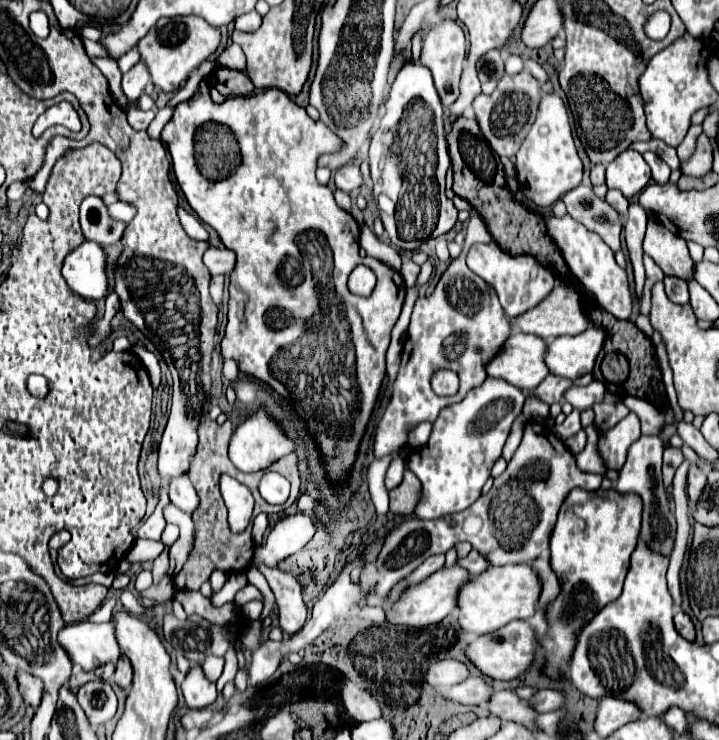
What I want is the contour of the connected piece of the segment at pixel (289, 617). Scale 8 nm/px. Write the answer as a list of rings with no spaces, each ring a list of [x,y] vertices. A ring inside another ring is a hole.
[[[259,565],[259,571],[267,577],[269,587],[275,593],[277,605],[279,605],[279,625],[285,633],[293,635],[297,633],[307,619],[307,607],[301,597],[301,585],[295,577],[275,569],[269,569],[265,565]]]

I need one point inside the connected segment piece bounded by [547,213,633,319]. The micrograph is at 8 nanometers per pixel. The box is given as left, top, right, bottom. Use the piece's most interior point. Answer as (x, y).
(590, 260)

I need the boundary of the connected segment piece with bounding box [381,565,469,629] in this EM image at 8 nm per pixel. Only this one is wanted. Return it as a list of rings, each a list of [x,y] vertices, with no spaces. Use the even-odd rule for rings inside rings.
[[[459,565],[443,567],[443,569],[435,571],[433,575],[429,575],[425,581],[407,587],[399,595],[397,601],[389,603],[387,599],[383,599],[381,605],[385,609],[385,617],[393,625],[405,625],[405,627],[417,627],[417,629],[435,625],[443,617],[447,617],[453,609],[457,609],[457,593],[459,593],[459,587],[463,583],[467,583],[467,581],[469,581],[469,573],[463,567],[459,567]]]

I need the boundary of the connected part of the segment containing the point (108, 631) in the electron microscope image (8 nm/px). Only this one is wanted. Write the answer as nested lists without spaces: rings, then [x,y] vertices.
[[[81,621],[67,625],[59,631],[59,645],[67,649],[73,665],[79,665],[83,671],[93,671],[107,661],[117,661],[121,649],[115,641],[115,627],[107,623]]]

